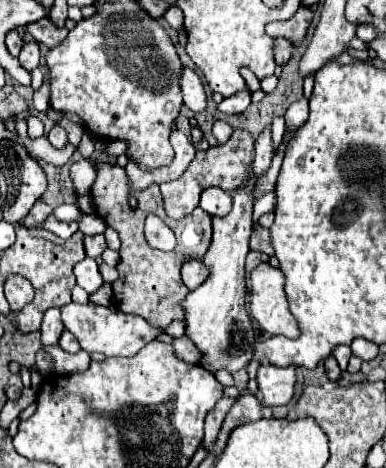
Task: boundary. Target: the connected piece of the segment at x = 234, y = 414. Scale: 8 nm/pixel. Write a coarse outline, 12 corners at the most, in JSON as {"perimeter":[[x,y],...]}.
{"perimeter":[[250,392],[230,408],[216,440],[222,452],[236,426],[262,418],[262,404]]}

